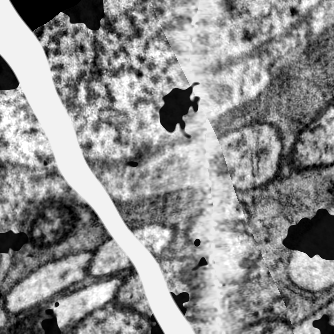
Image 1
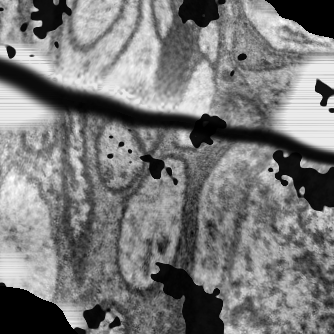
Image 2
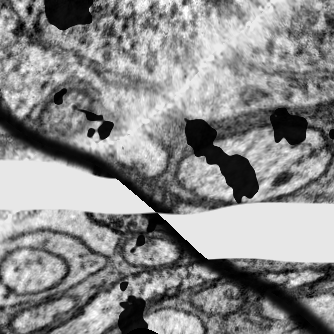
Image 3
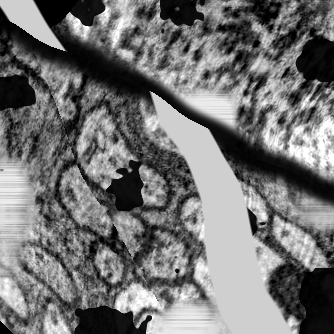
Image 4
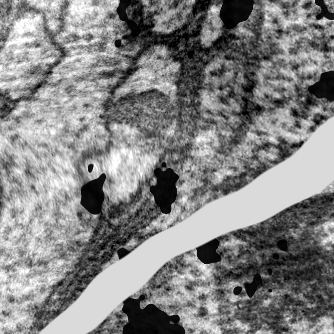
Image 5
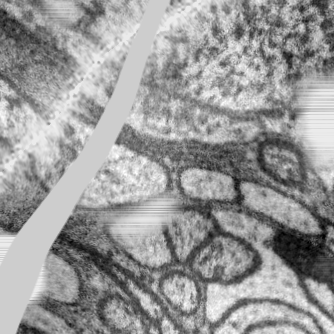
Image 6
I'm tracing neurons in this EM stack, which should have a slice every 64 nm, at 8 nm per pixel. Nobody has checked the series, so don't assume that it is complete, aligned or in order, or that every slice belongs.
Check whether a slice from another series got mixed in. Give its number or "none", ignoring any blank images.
5

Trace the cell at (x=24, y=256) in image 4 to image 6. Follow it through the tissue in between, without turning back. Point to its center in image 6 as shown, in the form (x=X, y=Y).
(x=126, y=318)

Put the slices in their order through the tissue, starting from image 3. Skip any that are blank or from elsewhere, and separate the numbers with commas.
3, 2, 6, 1, 4

